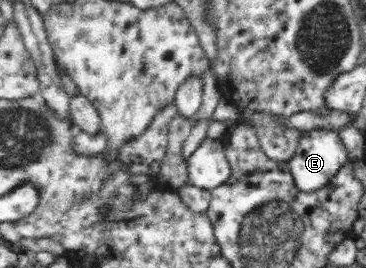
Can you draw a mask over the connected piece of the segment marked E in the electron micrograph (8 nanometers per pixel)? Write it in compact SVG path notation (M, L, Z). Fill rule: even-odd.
M310 129L302 132L294 155L289 159L290 171L296 186L302 191L316 191L328 183L344 163L348 163L346 148L341 142L339 133L332 129Z

